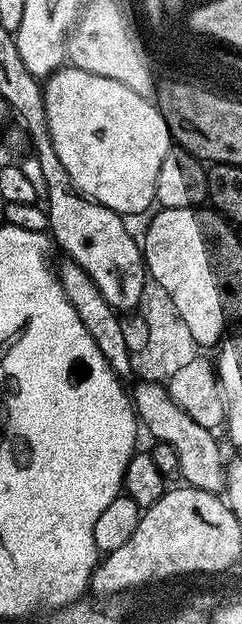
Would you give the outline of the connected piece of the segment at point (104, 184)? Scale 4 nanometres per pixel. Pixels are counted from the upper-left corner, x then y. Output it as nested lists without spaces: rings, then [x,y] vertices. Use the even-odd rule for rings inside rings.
[[[62,66],[57,72],[47,77],[42,84],[44,90],[44,105],[46,106],[46,122],[50,138],[54,142],[54,150],[58,150],[58,158],[62,161],[62,166],[66,166],[66,174],[70,174],[72,184],[81,196],[88,197],[89,200],[97,200],[102,206],[120,213],[125,218],[136,216],[139,212],[144,212],[148,207],[156,204],[156,187],[158,186],[158,170],[162,166],[162,161],[166,159],[166,154],[174,147],[172,132],[168,129],[168,120],[159,107],[147,96],[134,94],[134,90],[122,86],[122,82],[114,82],[114,78],[102,78],[98,74],[86,74],[86,70],[78,70],[71,66]]]

